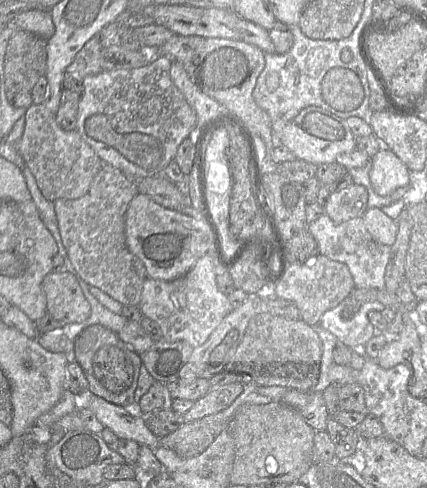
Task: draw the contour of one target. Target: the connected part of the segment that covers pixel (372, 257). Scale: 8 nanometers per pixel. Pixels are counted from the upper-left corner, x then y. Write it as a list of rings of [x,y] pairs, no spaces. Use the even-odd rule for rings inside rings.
[[[327,214],[307,225],[318,243],[319,255],[344,263],[350,270],[355,288],[385,289],[385,273],[391,255],[391,247],[373,239],[361,217],[336,223]]]

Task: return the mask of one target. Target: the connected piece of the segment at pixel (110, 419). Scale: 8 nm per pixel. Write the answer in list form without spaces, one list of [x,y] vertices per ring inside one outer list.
[[[84,391],[77,396],[81,406],[89,407],[102,425],[109,428],[119,439],[130,439],[152,449],[159,447],[159,438],[146,427],[143,415],[135,412],[132,406],[112,404],[90,391]]]

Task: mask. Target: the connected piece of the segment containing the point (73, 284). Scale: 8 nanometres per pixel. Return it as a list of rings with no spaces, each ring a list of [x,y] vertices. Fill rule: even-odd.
[[[67,271],[48,273],[42,281],[47,312],[61,324],[84,322],[91,314],[77,279]]]

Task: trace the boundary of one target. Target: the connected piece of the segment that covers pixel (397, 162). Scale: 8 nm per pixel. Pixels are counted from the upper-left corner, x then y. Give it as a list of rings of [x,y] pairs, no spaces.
[[[385,145],[370,158],[369,178],[374,191],[380,196],[387,196],[398,188],[410,183],[406,165]]]

